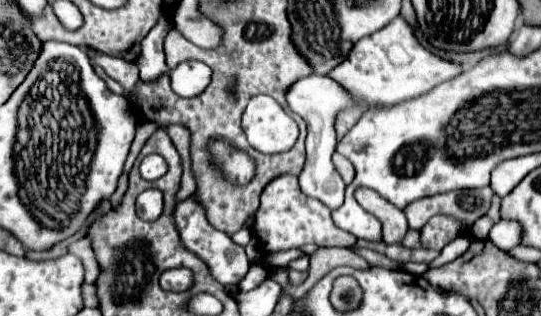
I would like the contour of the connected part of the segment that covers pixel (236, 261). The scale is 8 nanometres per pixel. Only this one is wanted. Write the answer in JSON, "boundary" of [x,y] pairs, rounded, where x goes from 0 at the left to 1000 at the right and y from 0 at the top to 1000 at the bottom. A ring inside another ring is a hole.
{"boundary":[[[362,617],[348,623],[344,636],[333,636],[322,674],[325,693],[325,725],[333,737],[333,756],[340,769],[344,788],[359,794],[373,826],[381,826],[388,864],[396,870],[399,889],[407,889],[410,902],[440,902],[447,889],[447,877],[458,864],[466,826],[458,820],[451,782],[440,782],[418,737],[396,725],[384,693],[381,693],[381,661],[377,649],[362,630]]]}

